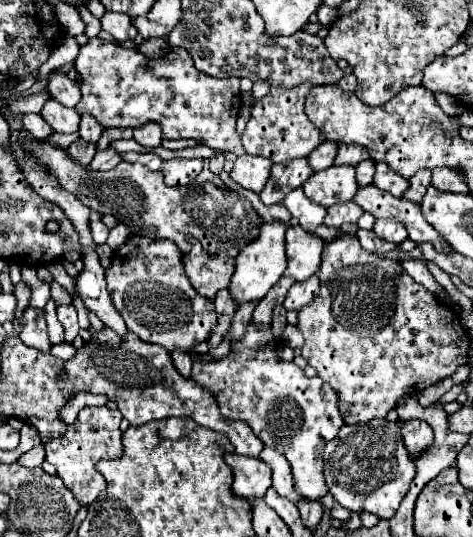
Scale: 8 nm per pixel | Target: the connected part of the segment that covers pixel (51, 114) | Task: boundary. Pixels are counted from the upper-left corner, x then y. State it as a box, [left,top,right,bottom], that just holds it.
[42,100,80,134]

